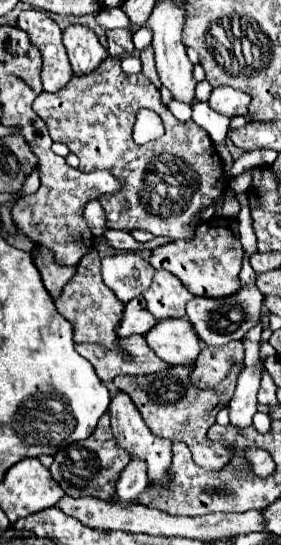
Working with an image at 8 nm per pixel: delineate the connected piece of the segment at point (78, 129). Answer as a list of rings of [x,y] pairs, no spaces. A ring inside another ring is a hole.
[[[105,57],[105,61],[101,61],[101,65],[99,65],[93,73],[87,73],[85,77],[73,75],[71,81],[69,81],[63,89],[59,89],[57,93],[47,93],[47,91],[43,91],[43,93],[33,101],[33,111],[45,121],[51,139],[65,143],[65,145],[69,147],[69,151],[75,153],[75,155],[81,159],[79,169],[81,169],[83,173],[89,173],[89,171],[109,171],[109,173],[113,173],[113,177],[117,177],[117,181],[121,181],[121,193],[113,193],[113,195],[109,195],[109,197],[101,197],[101,199],[99,199],[101,205],[103,205],[103,209],[105,209],[105,213],[107,213],[107,225],[109,225],[109,229],[123,229],[123,231],[143,229],[143,231],[149,231],[149,233],[153,233],[153,235],[167,235],[167,237],[171,237],[171,239],[191,239],[191,237],[193,237],[193,229],[189,227],[189,223],[191,223],[193,215],[195,215],[201,207],[207,207],[207,205],[213,203],[217,197],[221,197],[221,195],[225,193],[225,189],[227,189],[227,179],[225,179],[225,173],[223,173],[223,167],[221,167],[221,159],[219,159],[219,155],[217,155],[217,151],[215,151],[215,147],[213,147],[213,143],[211,143],[209,133],[207,133],[203,127],[199,127],[199,125],[193,123],[193,121],[179,121],[177,117],[173,117],[173,113],[167,109],[167,105],[161,103],[159,89],[157,89],[145,75],[141,75],[141,73],[137,73],[137,75],[127,75],[127,73],[123,73],[119,63],[121,63],[119,57]],[[143,107],[153,109],[153,111],[163,119],[163,123],[165,123],[165,135],[163,135],[161,139],[155,139],[155,141],[147,143],[147,145],[137,145],[137,143],[133,141],[133,123],[135,123],[137,111],[143,109]]]

